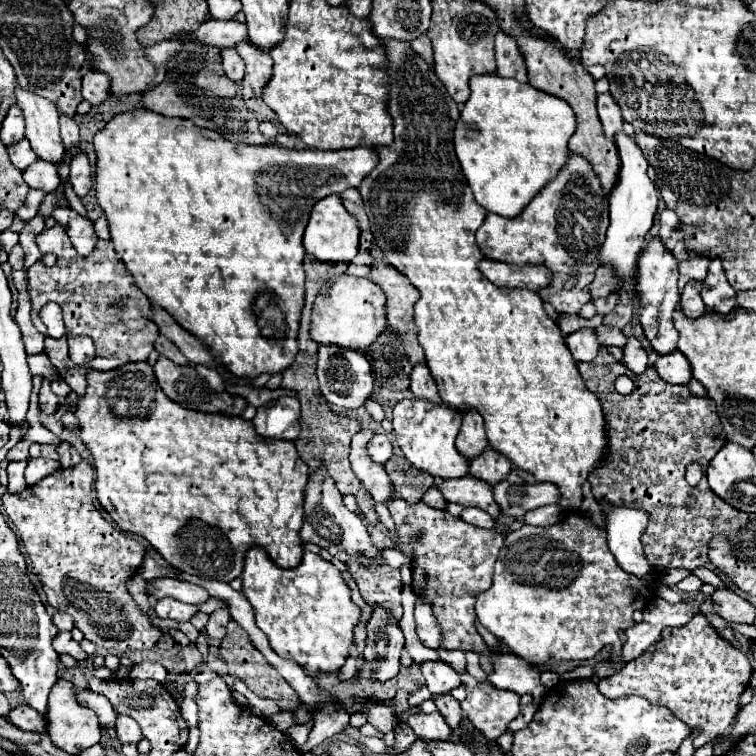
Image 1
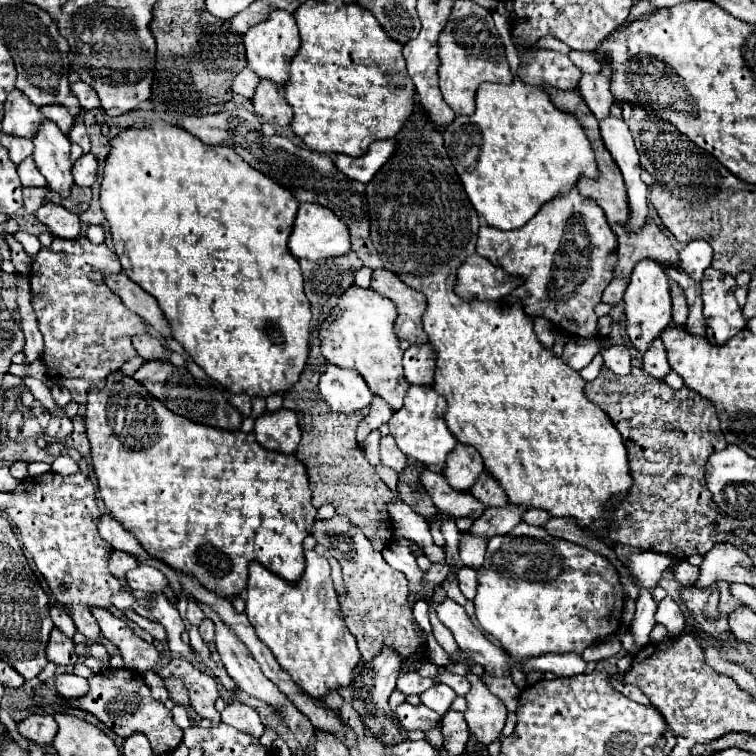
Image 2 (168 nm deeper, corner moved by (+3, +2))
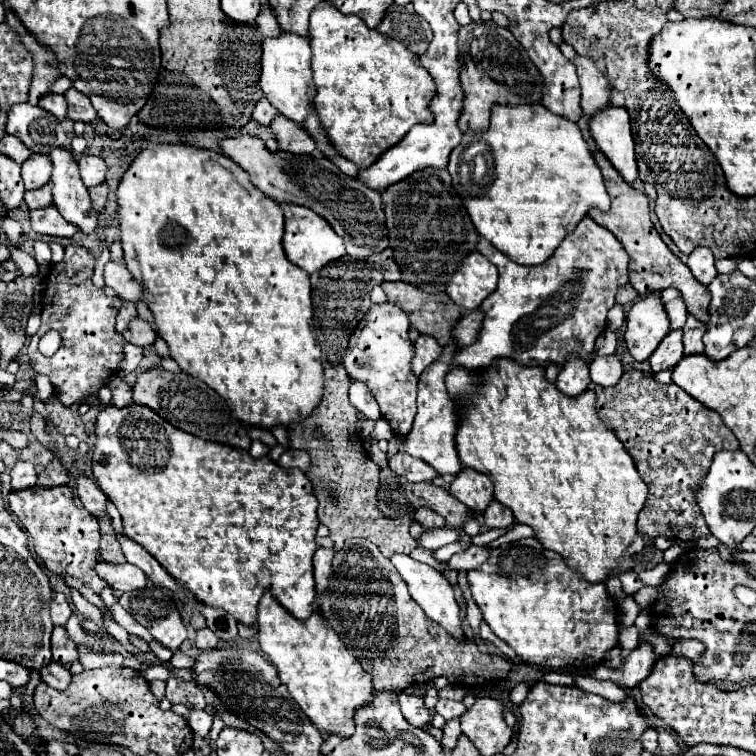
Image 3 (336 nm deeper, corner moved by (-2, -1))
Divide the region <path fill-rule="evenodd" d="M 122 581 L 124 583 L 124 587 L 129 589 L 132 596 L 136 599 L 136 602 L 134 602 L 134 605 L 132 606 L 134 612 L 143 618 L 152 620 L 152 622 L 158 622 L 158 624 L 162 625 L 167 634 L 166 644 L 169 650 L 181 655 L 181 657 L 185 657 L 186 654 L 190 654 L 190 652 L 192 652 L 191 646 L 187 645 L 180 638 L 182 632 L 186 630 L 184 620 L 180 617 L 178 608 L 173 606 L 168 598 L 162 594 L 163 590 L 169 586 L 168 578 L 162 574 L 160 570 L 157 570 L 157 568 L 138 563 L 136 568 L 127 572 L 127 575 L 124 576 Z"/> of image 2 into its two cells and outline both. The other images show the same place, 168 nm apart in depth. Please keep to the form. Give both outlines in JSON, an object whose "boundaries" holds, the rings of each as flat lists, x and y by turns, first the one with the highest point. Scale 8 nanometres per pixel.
{"boundaries":[[[140,563,122,581,125,588,144,592,163,592,169,586,168,578,160,570]],[[130,590,136,599,132,606,134,612,162,625,166,631,166,644,171,652,175,652,181,657,192,652,190,645,187,645,180,636,186,630,184,620,180,617,178,608,173,606,162,592,144,592,140,590]]]}

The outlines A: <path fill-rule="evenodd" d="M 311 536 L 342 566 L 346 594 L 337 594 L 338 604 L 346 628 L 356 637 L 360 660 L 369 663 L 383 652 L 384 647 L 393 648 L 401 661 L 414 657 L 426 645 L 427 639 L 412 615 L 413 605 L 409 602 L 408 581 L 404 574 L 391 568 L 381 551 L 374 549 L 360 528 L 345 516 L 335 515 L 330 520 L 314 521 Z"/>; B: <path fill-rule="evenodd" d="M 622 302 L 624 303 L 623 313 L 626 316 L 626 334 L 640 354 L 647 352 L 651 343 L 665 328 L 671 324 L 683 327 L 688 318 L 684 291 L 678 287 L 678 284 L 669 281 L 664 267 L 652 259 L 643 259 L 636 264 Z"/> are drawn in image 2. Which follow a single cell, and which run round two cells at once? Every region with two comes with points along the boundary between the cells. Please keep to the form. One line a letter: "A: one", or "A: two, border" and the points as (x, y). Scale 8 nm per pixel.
A: one
B: two, border (672, 282), (669, 285), (671, 301), (670, 321), (672, 323)

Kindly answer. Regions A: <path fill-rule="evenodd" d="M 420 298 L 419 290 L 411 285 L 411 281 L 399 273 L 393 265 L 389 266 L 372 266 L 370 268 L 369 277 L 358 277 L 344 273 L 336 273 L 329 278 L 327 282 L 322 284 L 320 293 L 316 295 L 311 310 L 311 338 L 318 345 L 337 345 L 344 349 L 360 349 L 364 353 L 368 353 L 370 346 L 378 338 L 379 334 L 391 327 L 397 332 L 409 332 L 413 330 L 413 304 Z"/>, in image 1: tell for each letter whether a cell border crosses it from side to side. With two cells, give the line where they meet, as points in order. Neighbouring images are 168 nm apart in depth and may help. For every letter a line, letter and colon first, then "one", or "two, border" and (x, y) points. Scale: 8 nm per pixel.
A: two, border (369, 276), (385, 296), (383, 309), (388, 326)

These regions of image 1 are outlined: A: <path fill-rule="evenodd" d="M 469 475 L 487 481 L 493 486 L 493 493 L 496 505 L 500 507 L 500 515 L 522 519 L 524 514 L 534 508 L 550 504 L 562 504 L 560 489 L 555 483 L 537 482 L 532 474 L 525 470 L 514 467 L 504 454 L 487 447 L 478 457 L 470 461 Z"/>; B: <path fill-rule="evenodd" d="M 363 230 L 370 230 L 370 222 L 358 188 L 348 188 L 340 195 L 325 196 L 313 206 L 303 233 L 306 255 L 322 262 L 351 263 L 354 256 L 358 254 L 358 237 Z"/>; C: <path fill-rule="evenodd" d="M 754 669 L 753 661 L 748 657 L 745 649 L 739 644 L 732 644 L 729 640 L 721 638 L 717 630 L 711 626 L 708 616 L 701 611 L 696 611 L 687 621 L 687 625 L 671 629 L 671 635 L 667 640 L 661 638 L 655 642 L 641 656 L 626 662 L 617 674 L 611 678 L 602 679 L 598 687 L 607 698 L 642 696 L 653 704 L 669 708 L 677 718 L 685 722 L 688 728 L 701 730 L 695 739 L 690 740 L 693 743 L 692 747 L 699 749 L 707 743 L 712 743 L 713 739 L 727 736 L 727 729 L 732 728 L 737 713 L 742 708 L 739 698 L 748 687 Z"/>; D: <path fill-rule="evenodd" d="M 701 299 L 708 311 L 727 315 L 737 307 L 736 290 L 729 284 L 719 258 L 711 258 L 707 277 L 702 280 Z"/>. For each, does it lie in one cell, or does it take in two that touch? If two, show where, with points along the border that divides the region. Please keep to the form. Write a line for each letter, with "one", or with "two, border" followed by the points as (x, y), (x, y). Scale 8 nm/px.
A: two, border (514, 467), (504, 477), (493, 486)
B: two, border (340, 195), (342, 205), (362, 230)
C: one
D: one

